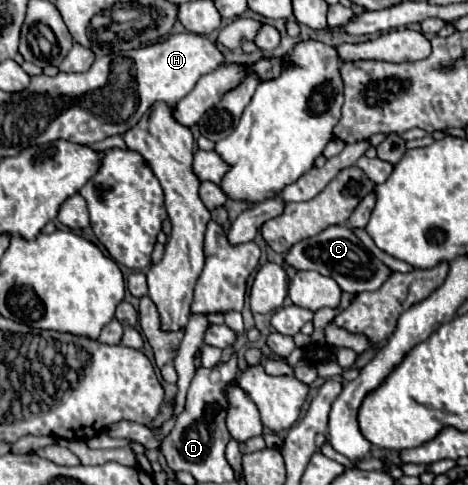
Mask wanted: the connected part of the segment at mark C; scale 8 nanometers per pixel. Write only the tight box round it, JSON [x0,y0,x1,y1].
[285,226,393,294]

